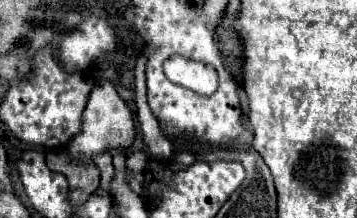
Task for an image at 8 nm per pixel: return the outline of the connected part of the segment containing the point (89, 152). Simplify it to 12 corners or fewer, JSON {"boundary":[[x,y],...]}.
{"boundary":[[98,82],[70,156],[134,144],[134,120],[112,82]]}

